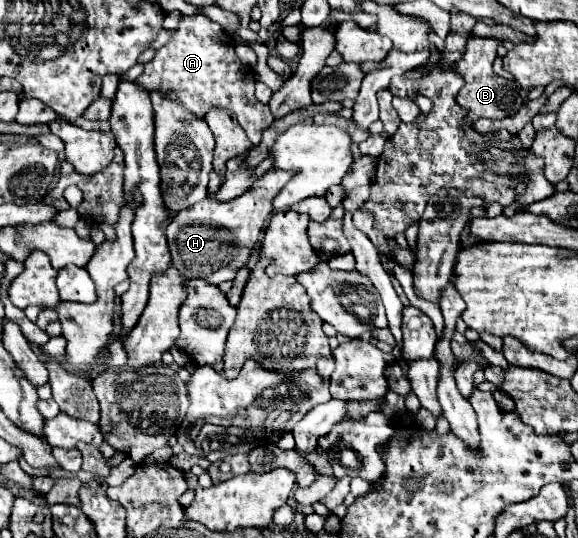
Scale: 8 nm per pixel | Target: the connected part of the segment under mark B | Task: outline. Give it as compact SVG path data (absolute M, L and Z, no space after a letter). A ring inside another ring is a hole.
M470 35L462 59L454 65L456 73L464 79L464 87L460 89L456 103L462 109L466 109L466 117L464 117L466 123L474 123L478 119L500 121L522 109L520 87L514 81L508 81L492 71L492 63L496 59L496 47L498 47L498 43L494 39L482 39L482 37Z

